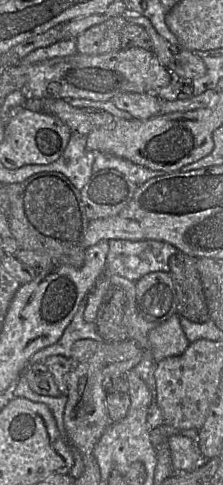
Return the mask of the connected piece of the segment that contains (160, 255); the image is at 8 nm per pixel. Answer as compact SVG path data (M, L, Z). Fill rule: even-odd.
M109 240L107 275L118 275L137 282L152 272L170 272L169 259L179 250L158 240Z

